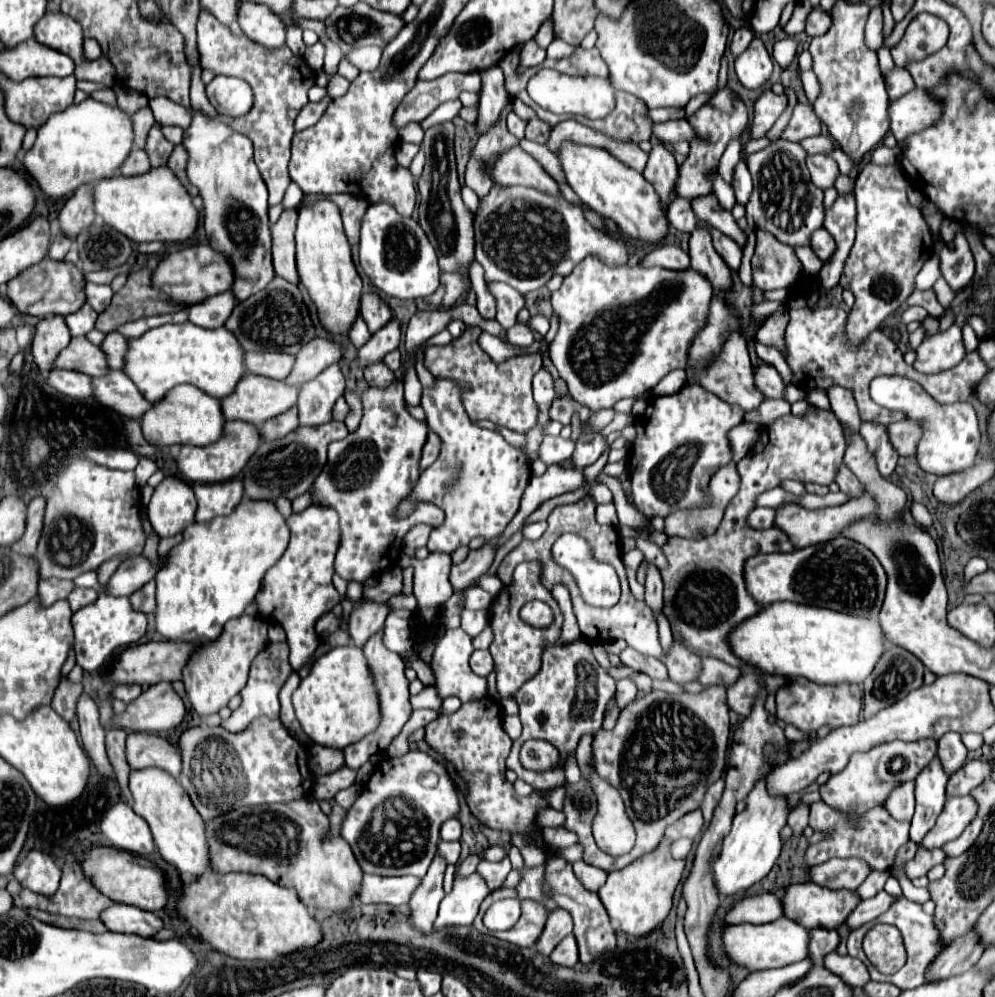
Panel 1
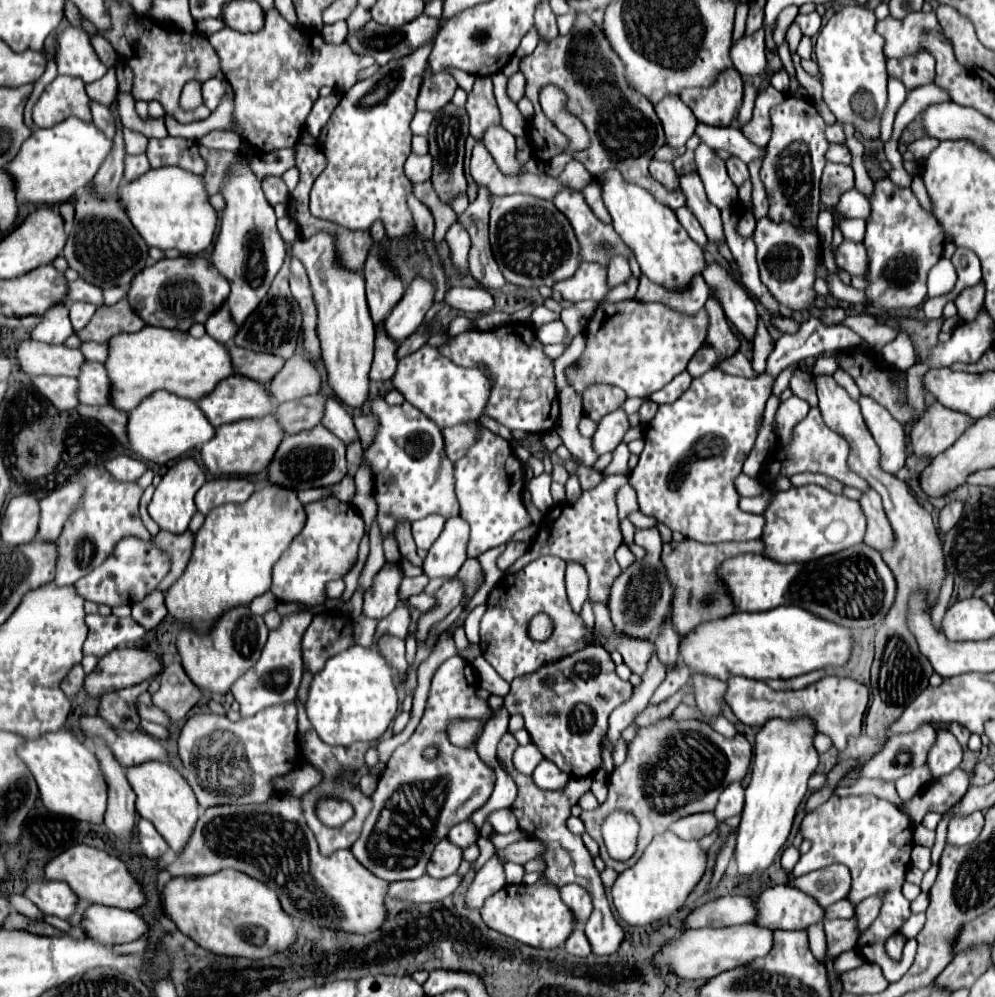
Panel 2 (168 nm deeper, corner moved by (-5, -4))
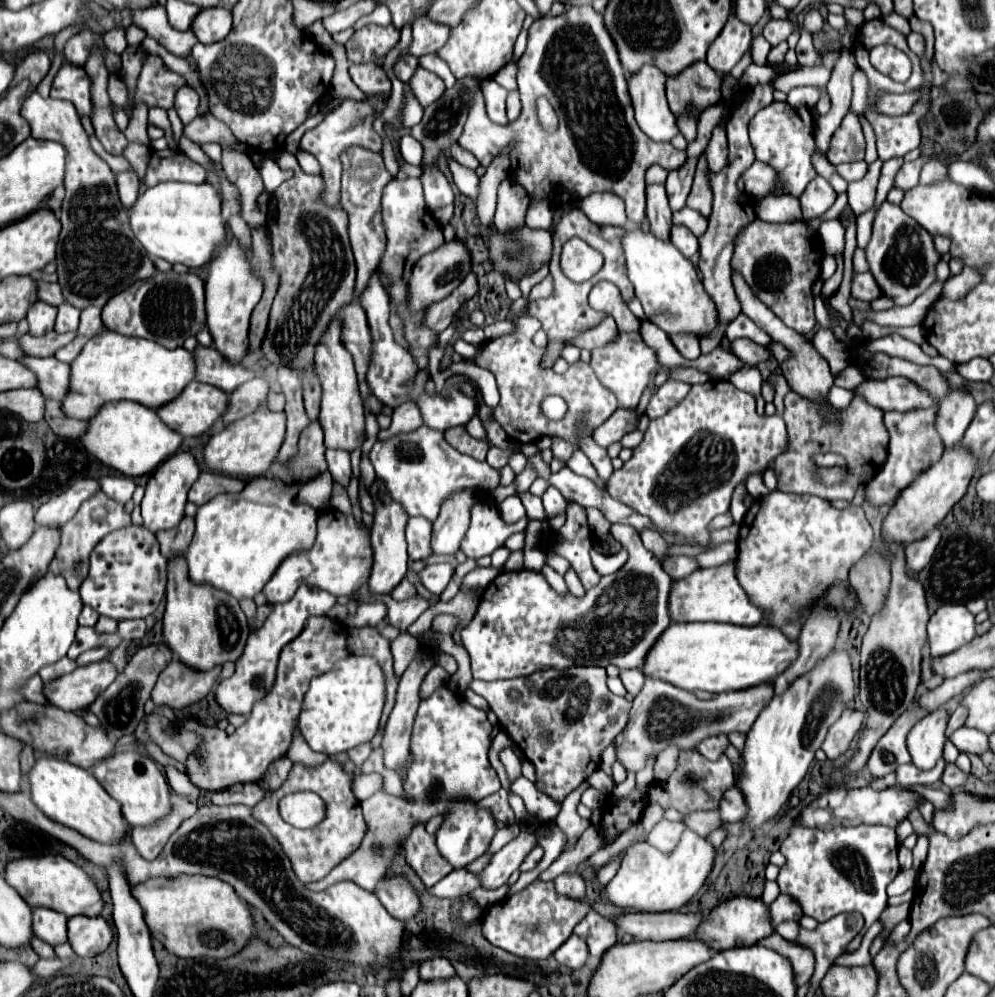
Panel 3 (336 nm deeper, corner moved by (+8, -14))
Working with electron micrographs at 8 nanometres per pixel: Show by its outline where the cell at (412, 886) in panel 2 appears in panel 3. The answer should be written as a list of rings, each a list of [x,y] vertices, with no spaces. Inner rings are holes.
[[[453,870],[447,878],[443,878],[441,882],[437,882],[427,892],[431,896],[435,896],[435,898],[451,898],[451,900],[455,900],[461,894],[473,892],[475,888],[479,888],[477,874],[471,874],[467,870]]]

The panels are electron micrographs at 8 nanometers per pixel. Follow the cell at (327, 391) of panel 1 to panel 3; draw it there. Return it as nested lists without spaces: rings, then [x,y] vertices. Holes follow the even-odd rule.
[[[327,450],[325,452],[327,464],[329,464],[329,472],[333,476],[333,480],[337,480],[339,484],[347,486],[349,478],[351,478],[351,460],[349,460],[349,452],[345,450]]]

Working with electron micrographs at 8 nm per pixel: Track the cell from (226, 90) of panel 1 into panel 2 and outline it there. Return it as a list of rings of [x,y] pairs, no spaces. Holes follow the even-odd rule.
[[[210,78],[202,82],[202,98],[204,98],[204,106],[208,110],[216,110],[222,94],[224,94],[224,82],[220,78]]]

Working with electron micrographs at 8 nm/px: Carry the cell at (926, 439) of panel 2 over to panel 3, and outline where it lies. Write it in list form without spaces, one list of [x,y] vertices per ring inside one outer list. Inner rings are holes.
[[[955,390],[945,396],[935,418],[935,428],[945,448],[953,448],[957,442],[961,442],[969,422],[975,416],[975,408],[977,408],[975,400],[965,392]]]

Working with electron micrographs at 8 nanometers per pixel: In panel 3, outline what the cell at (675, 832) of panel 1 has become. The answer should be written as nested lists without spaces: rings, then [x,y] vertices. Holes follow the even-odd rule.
[[[663,818],[655,824],[655,828],[647,834],[647,842],[663,852],[673,852],[673,848],[679,844],[679,836],[687,830],[683,822],[671,822]]]

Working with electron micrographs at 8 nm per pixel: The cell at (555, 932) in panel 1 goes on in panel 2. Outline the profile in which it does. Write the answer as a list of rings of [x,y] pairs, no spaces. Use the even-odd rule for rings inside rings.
[[[566,884],[564,890],[560,890],[564,902],[572,908],[572,912],[576,914],[576,922],[584,924],[592,912],[592,898],[590,894],[578,886],[578,884]]]

